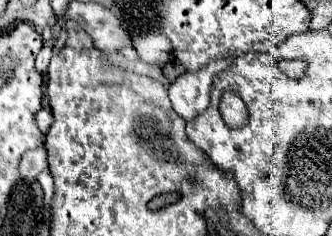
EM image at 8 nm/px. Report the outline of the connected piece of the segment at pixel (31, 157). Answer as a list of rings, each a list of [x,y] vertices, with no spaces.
[[[32,149],[22,155],[22,161],[20,161],[20,177],[22,179],[34,181],[38,177],[38,173],[42,173],[44,169],[48,169],[44,149]]]

